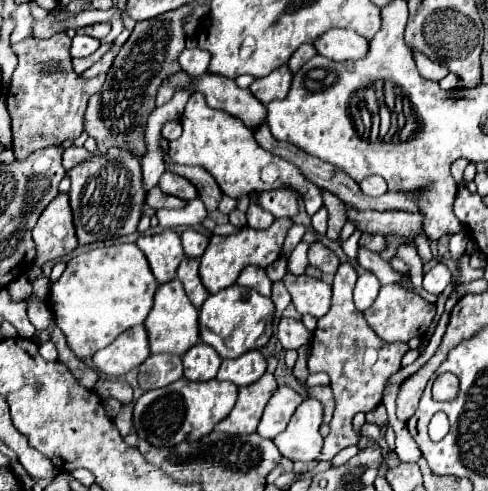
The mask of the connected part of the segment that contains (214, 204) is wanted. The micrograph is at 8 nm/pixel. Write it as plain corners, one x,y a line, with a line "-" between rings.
160,140
160,148
164,152
164,162
166,162
166,168
172,170
174,174
182,174
186,180
190,180
196,188
198,188
198,194
206,206
208,212
214,212
218,210
218,202
222,198
222,190
218,188
216,180
212,178
210,172
206,172
204,168
200,166
180,166
180,164
174,164
168,156
168,140

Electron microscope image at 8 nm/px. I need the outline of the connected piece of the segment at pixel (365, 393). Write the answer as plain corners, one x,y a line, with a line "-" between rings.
340,264
332,284
332,308
318,320
314,330
312,352
308,358
308,370
326,372
330,376
330,388
334,390
336,410
330,422
330,434
324,438
324,446
316,462
332,460
340,450
358,444
358,434
352,428
352,418
358,412
370,412
382,402
382,390
386,380
400,370
400,360
408,352
408,344
388,344
376,336
376,332
364,320
364,314
356,310
352,302
352,290
356,284
356,270
352,264

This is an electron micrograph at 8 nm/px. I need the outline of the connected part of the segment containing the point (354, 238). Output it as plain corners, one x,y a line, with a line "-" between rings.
355,230
354,233
341,244
344,253
348,256
351,260
356,260
357,252
358,252
358,241
362,236
362,232
358,232

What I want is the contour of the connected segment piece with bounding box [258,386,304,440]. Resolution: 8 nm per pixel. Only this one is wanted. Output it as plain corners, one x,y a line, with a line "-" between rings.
280,386
270,402
266,404
266,410
262,414
262,420
258,424
258,434
264,438
276,438
290,422
294,410
302,404
302,396
294,392
288,386

